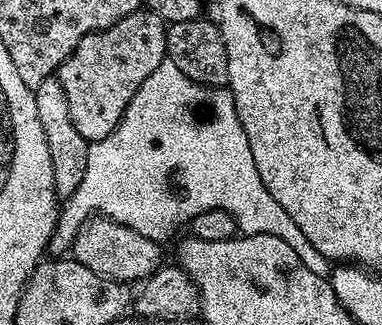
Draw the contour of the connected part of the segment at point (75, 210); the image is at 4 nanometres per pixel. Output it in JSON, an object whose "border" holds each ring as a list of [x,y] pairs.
{"border":[[[167,58],[160,63],[158,70],[154,70],[154,74],[150,74],[150,78],[146,78],[146,82],[142,82],[142,86],[138,86],[134,98],[130,98],[130,106],[126,106],[116,129],[106,138],[89,143],[86,174],[82,174],[82,182],[78,182],[78,190],[74,190],[74,194],[67,197],[65,204],[68,205],[63,205],[60,219],[57,220],[56,229],[48,243],[48,252],[56,258],[63,257],[71,249],[77,230],[93,214],[118,222],[122,226],[142,234],[148,240],[164,242],[164,239],[171,234],[172,228],[178,227],[179,224],[187,225],[195,216],[202,214],[202,210],[226,210],[234,218],[237,229],[243,235],[274,234],[274,238],[282,238],[282,242],[286,242],[294,249],[294,254],[298,254],[298,258],[302,258],[302,266],[306,266],[306,270],[314,270],[314,274],[322,277],[327,277],[330,272],[330,261],[322,254],[318,254],[318,250],[314,250],[314,246],[310,246],[310,242],[306,242],[306,234],[302,234],[302,230],[298,230],[294,218],[290,218],[290,214],[286,214],[286,210],[282,210],[282,206],[278,206],[278,202],[274,202],[270,190],[266,190],[262,178],[258,178],[258,166],[254,166],[254,154],[250,154],[250,142],[246,142],[246,130],[242,130],[242,122],[238,118],[238,110],[234,106],[232,93],[228,91],[227,87],[208,88],[205,84],[199,84],[186,78],[186,74],[182,74],[182,70],[178,70],[178,66],[174,66],[174,62]]]}

